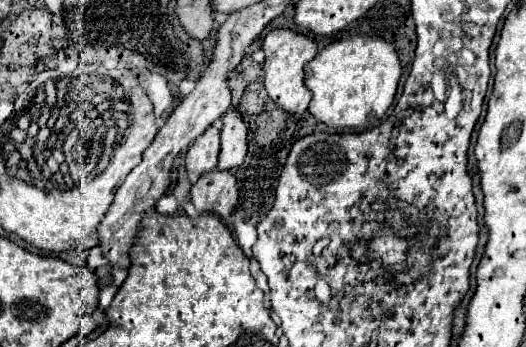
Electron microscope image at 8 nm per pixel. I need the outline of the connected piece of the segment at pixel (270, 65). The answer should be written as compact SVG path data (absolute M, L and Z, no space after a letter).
M273 29L267 33L261 45L265 53L265 63L263 63L263 85L269 93L269 97L275 101L275 105L287 113L303 113L311 101L311 93L303 85L303 65L311 61L317 53L317 43L301 33L289 31L289 29Z

